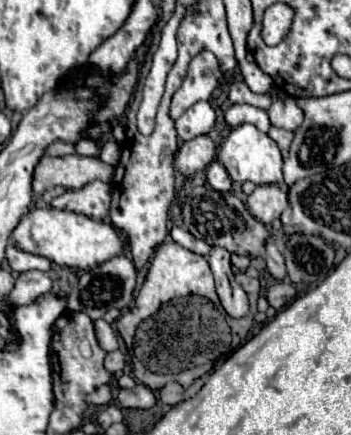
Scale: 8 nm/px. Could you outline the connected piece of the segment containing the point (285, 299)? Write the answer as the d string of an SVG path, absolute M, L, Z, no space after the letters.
M276 282L274 286L268 288L266 298L268 298L268 304L272 308L280 310L280 308L288 306L296 298L296 288L290 282Z

